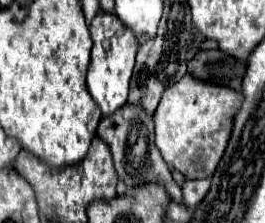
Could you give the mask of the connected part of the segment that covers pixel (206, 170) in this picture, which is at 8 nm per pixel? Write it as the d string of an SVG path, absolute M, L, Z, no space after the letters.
M185 75L181 81L167 87L163 91L159 109L153 115L155 145L161 151L165 163L171 169L183 173L185 179L211 177L217 163L221 161L223 149L231 135L231 115L237 113L239 105L241 105L239 91L195 81L191 75Z

